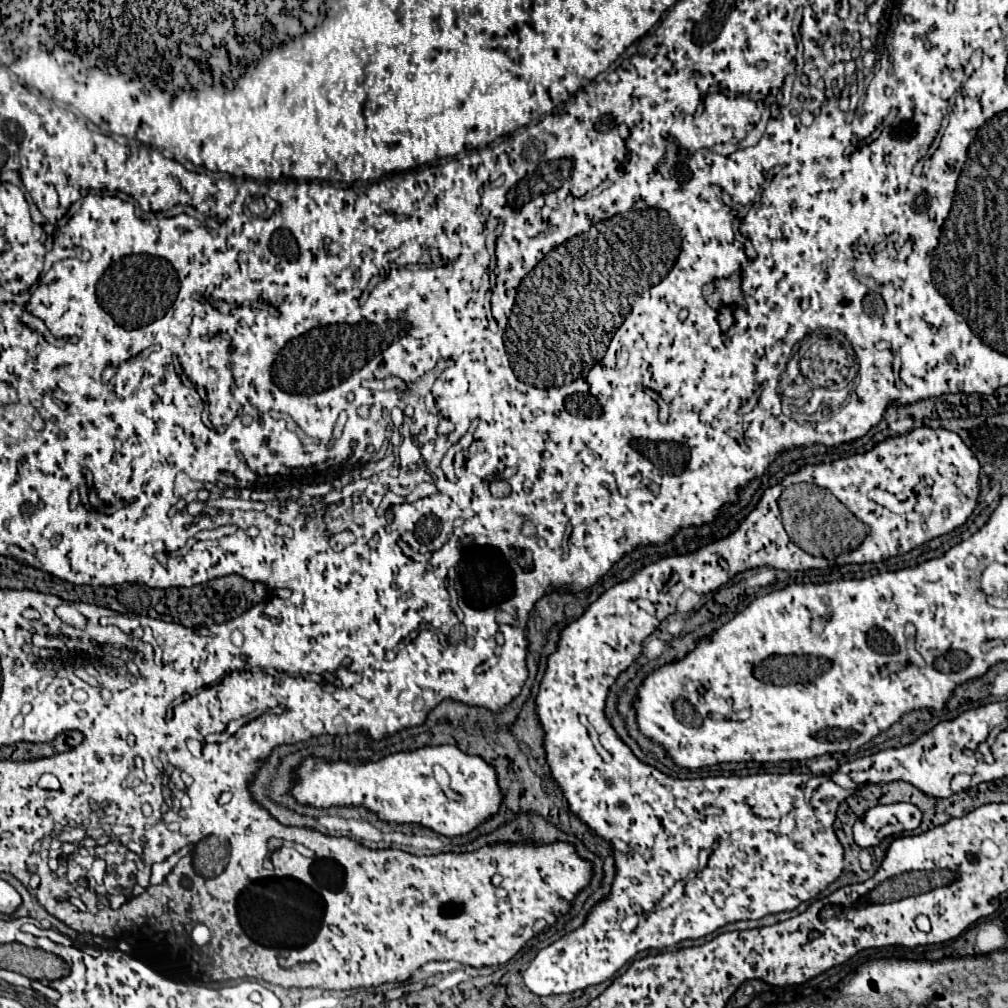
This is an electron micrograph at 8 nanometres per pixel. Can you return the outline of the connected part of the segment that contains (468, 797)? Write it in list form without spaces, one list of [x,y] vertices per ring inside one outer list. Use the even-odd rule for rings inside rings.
[[[433,746],[433,748],[419,748],[413,752],[399,752],[391,754],[379,762],[367,762],[367,764],[349,764],[349,762],[321,762],[316,764],[312,758],[305,758],[295,774],[295,791],[301,788],[301,796],[297,798],[301,804],[311,804],[317,808],[329,808],[329,806],[365,806],[371,812],[375,812],[381,820],[387,822],[415,822],[431,828],[433,832],[439,832],[443,836],[459,836],[471,832],[475,826],[479,826],[489,816],[497,814],[501,804],[501,792],[497,786],[497,774],[495,768],[489,766],[479,756],[467,756],[457,746]],[[433,766],[443,766],[451,778],[451,788],[459,794],[455,798],[447,796],[437,780],[433,778]]]

